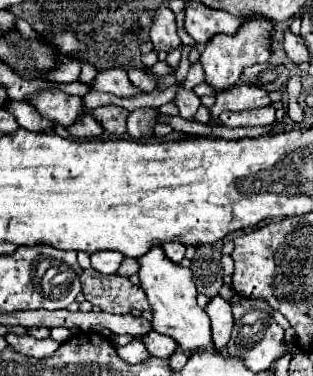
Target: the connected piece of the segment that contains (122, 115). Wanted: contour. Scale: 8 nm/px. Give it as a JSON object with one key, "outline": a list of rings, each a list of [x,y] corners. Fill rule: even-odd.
{"outline":[[[100,106],[96,110],[92,110],[92,116],[96,118],[96,122],[102,124],[104,130],[112,132],[114,136],[122,136],[126,134],[126,118],[128,118],[128,110],[120,108],[120,106]]]}

